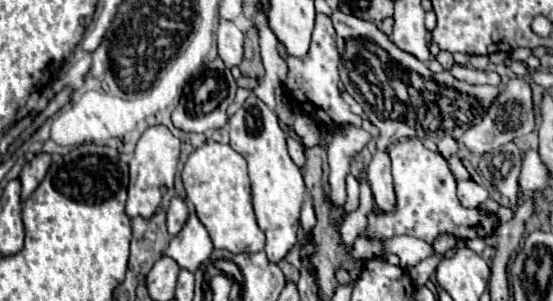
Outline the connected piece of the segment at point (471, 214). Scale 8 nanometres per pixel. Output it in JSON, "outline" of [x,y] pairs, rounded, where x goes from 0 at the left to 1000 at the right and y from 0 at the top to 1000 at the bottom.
{"outline":[[[731,462],[716,482],[705,488],[705,528],[709,528],[709,588],[712,588],[712,621],[716,621],[716,701],[709,708],[673,708],[669,734],[665,734],[665,761],[662,781],[680,787],[680,794],[702,794],[709,781],[745,781],[756,787],[770,807],[781,807],[785,787],[792,774],[814,774],[825,794],[854,794],[854,787],[879,787],[893,767],[893,754],[901,748],[901,721],[886,721],[886,708],[872,708],[861,694],[843,694],[832,681],[828,654],[825,654],[825,595],[814,568],[810,535],[796,515],[796,508],[781,508],[774,502],[759,462]]]}

